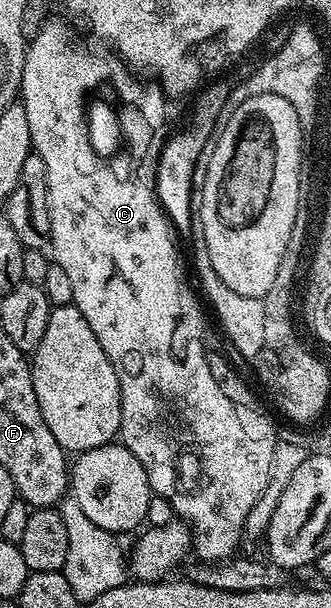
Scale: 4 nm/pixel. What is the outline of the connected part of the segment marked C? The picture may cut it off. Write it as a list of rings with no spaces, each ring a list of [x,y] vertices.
[[[52,20],[49,24],[42,25],[37,30],[36,37],[33,40],[31,37],[26,44],[19,99],[26,110],[26,122],[30,122],[33,153],[40,156],[42,162],[46,162],[48,213],[50,214],[50,234],[52,235],[50,256],[54,263],[62,266],[62,270],[66,270],[66,275],[70,278],[70,287],[74,289],[72,303],[84,315],[86,322],[90,322],[90,330],[94,330],[102,350],[106,350],[106,354],[118,374],[118,386],[120,387],[119,439],[124,447],[130,450],[130,454],[134,454],[134,458],[138,458],[138,462],[142,462],[153,493],[166,498],[166,502],[170,502],[173,513],[190,525],[192,529],[192,552],[194,556],[197,556],[195,559],[200,562],[223,562],[237,555],[238,550],[236,550],[236,547],[241,547],[242,544],[246,514],[250,514],[254,502],[258,502],[262,490],[266,490],[266,482],[270,482],[270,462],[274,462],[274,446],[278,439],[278,433],[276,433],[275,426],[262,413],[256,412],[255,407],[238,406],[234,402],[230,402],[230,398],[226,398],[226,394],[222,394],[222,390],[218,390],[218,382],[214,382],[214,378],[210,374],[208,356],[206,351],[204,352],[203,342],[200,341],[200,304],[196,301],[191,286],[188,285],[188,276],[184,273],[184,264],[180,261],[180,248],[176,245],[178,243],[176,230],[169,222],[164,207],[160,205],[160,199],[157,198],[154,188],[151,190],[146,190],[142,186],[132,186],[130,188],[130,186],[124,186],[124,178],[114,178],[112,180],[112,174],[121,171],[118,162],[114,162],[114,155],[110,157],[110,162],[108,162],[106,154],[100,152],[102,144],[94,142],[94,140],[100,138],[102,130],[92,128],[92,126],[116,126],[124,136],[124,124],[118,118],[118,112],[116,114],[114,114],[114,110],[108,112],[108,106],[106,106],[104,100],[94,100],[92,98],[92,88],[94,88],[98,72],[100,72],[100,78],[110,78],[110,72],[122,72],[122,66],[124,65],[124,61],[119,56],[108,50],[103,51],[91,52],[86,45],[79,44],[72,37],[71,30],[60,20]]]

